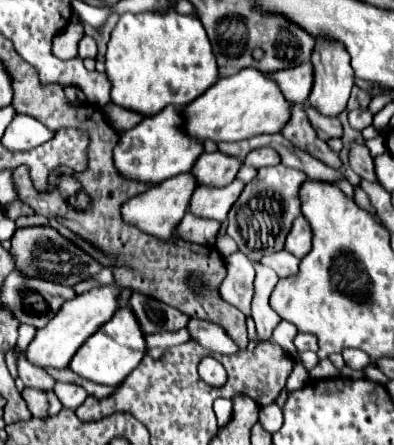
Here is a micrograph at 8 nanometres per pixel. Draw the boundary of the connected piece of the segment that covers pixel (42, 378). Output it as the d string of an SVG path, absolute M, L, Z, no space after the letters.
M24 354L20 356L18 360L18 376L22 378L22 382L28 386L28 388L36 388L36 390L42 390L42 392L52 392L54 390L54 378L48 376L44 370L40 370L38 366L32 366Z

